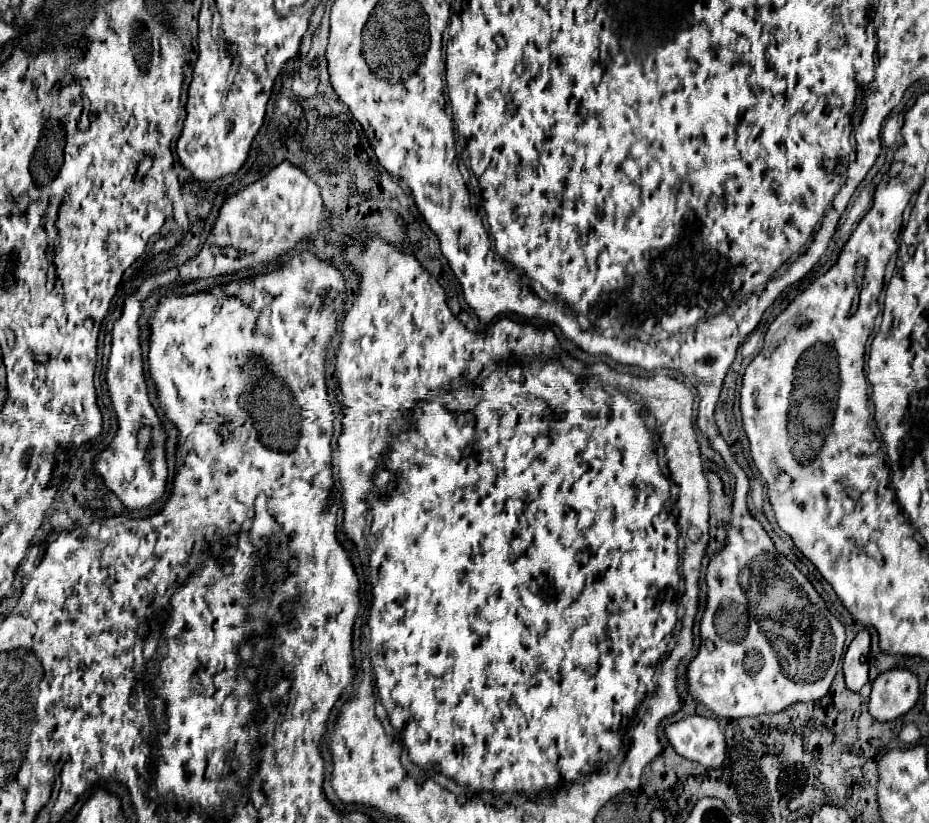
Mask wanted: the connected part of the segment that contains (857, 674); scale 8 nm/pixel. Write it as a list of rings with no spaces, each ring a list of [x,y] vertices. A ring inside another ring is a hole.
[[[860,631],[854,641],[848,645],[844,655],[844,681],[846,689],[858,693],[868,683],[868,649],[870,649],[870,633]]]

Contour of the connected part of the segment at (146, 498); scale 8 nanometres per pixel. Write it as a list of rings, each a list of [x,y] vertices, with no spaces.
[[[140,287],[122,305],[122,315],[112,329],[112,349],[106,371],[108,397],[118,419],[118,431],[110,445],[94,457],[94,473],[102,479],[128,509],[142,509],[162,497],[166,487],[166,461],[164,461],[164,429],[156,415],[156,409],[148,401],[148,391],[142,377],[142,359],[138,343],[138,315],[140,303],[150,295],[152,289]]]

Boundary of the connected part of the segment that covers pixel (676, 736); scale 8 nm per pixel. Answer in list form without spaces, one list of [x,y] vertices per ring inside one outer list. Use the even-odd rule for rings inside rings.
[[[694,715],[666,725],[664,737],[676,755],[708,769],[718,767],[724,759],[724,733],[720,731],[718,721],[712,717]]]

